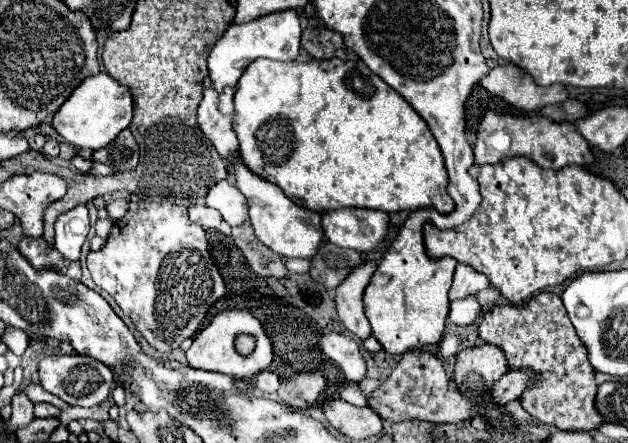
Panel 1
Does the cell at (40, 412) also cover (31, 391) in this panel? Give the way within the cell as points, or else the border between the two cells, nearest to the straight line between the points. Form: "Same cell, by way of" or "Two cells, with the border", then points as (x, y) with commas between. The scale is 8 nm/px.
Two cells, with the border (34, 405), (39, 403), (52, 404), (52, 406), (56, 406), (62, 411)

